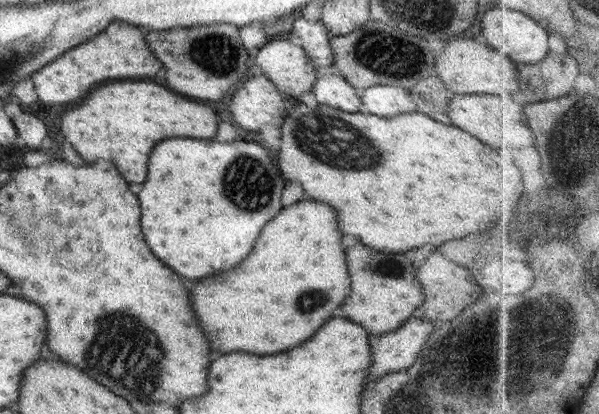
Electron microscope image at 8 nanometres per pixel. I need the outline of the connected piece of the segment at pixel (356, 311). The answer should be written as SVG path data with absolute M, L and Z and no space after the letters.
M363 243L346 248L346 255L351 275L351 295L341 307L343 317L363 325L366 333L373 337L399 329L425 298L419 281L415 279L415 267L411 261L399 253L377 253Z

